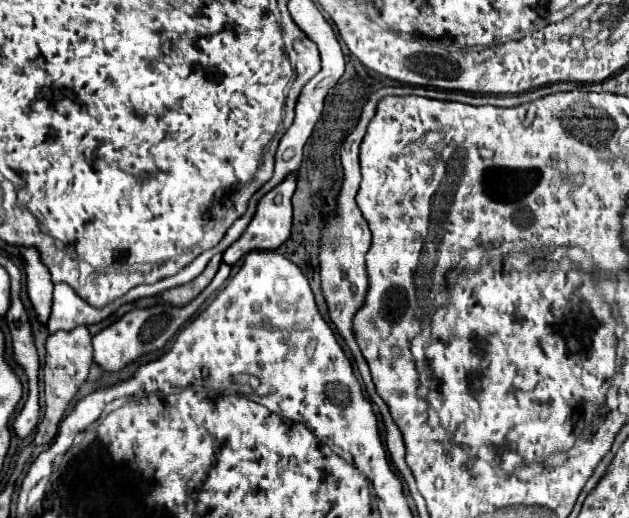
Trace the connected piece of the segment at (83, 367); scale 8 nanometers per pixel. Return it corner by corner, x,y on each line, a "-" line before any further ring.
88,326
74,328
70,332
54,332
46,340
46,366
44,366
44,400
46,410
44,418
38,424
38,432
34,438
34,444
48,444
58,430
58,424
64,416
66,406
76,396
78,388
86,380
90,366
94,362
94,350
92,350
92,334
88,332

